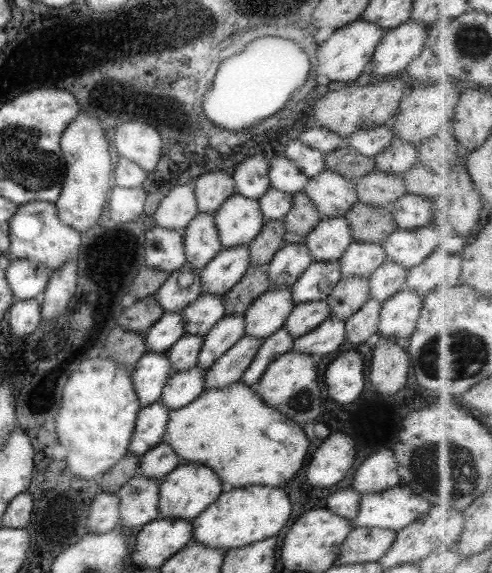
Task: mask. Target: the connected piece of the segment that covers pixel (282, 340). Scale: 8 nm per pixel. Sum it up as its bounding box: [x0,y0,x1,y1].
[238,328,292,386]

